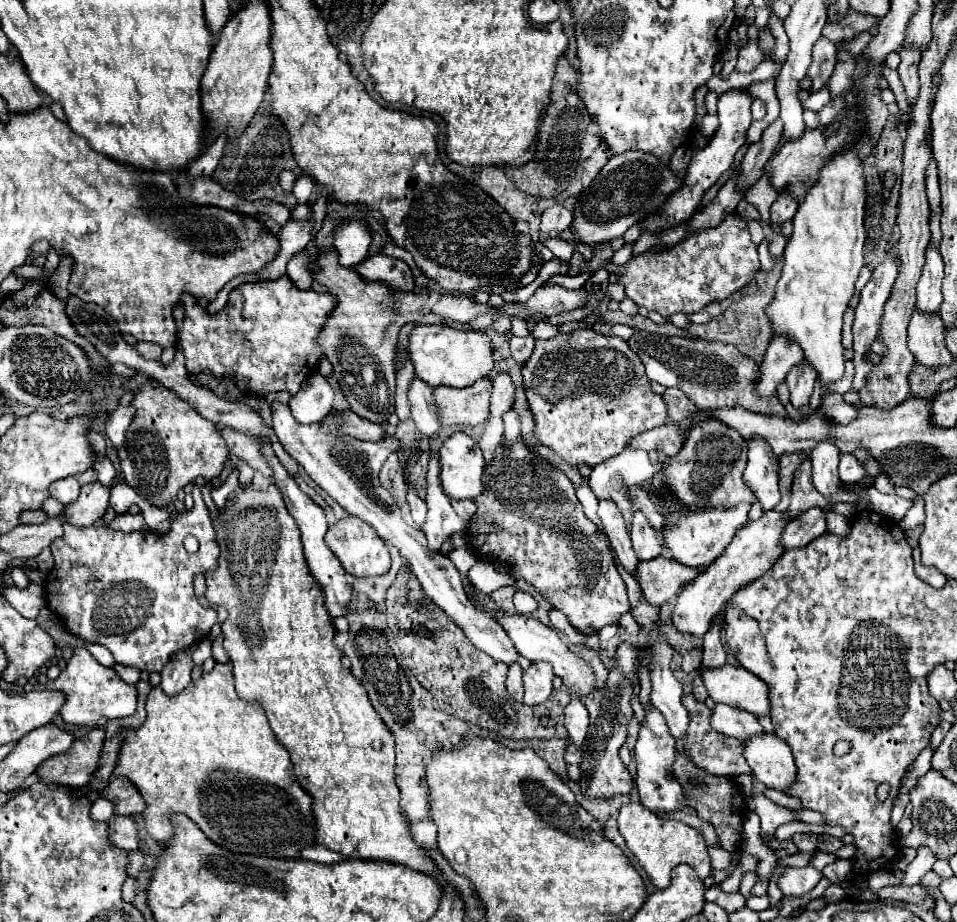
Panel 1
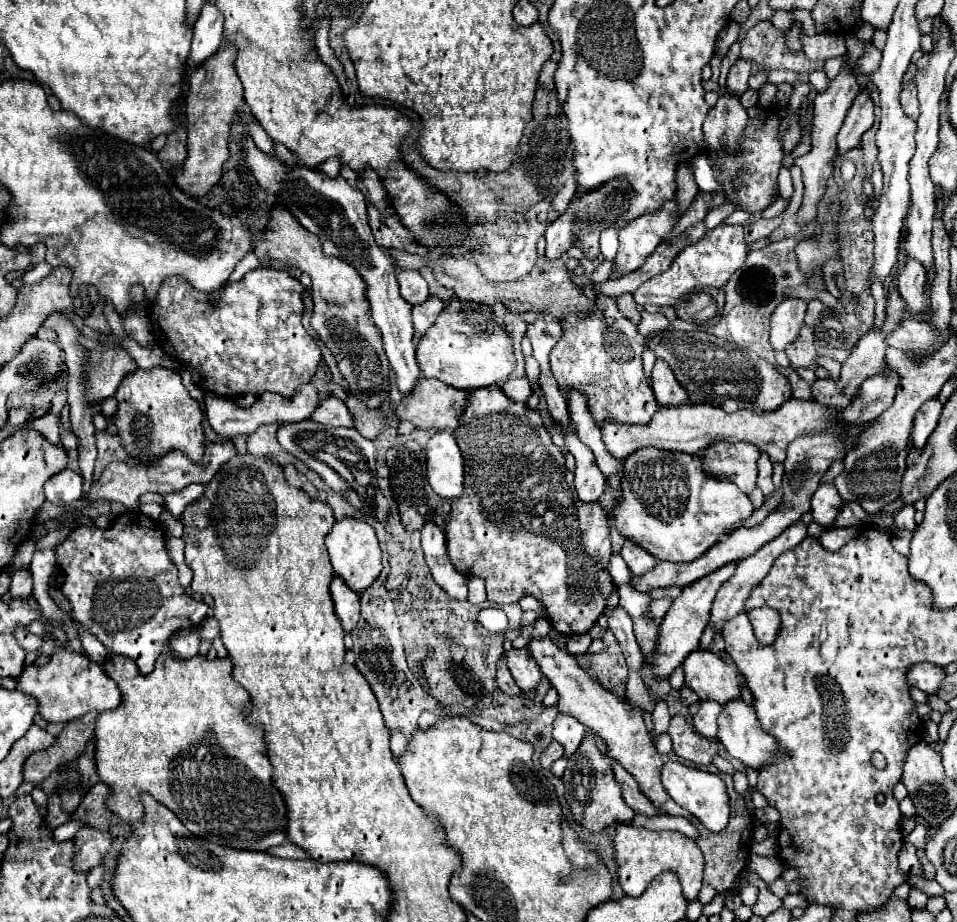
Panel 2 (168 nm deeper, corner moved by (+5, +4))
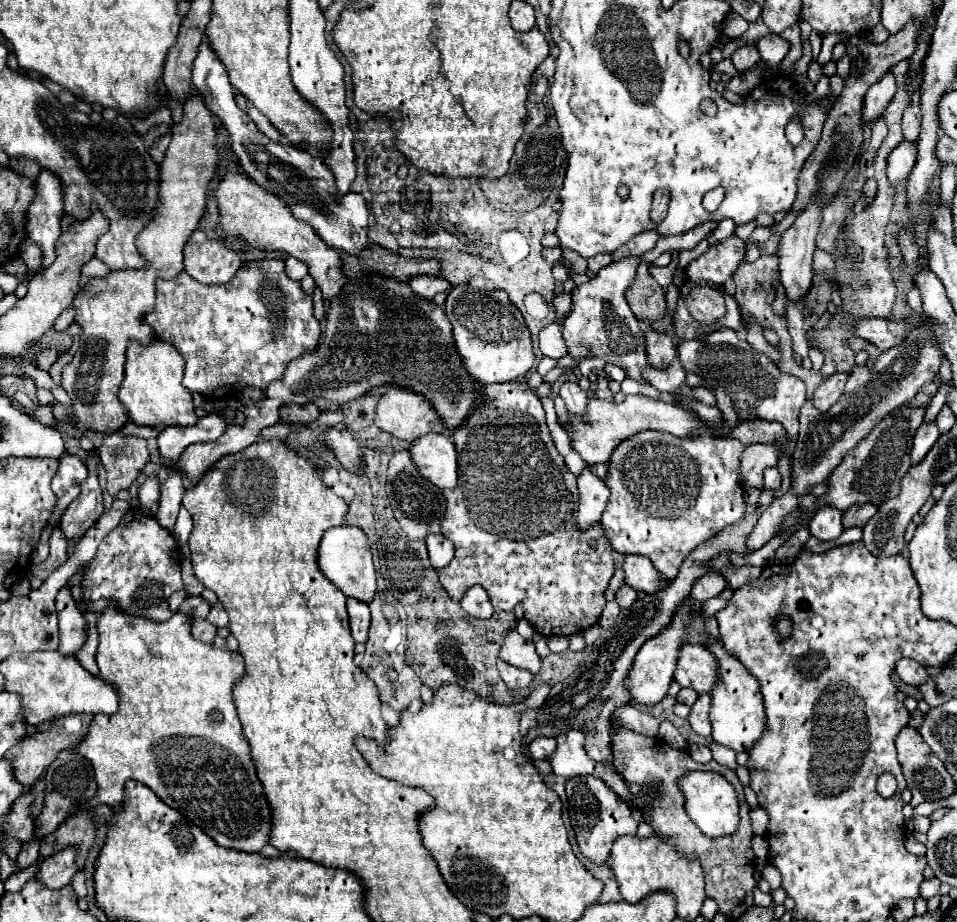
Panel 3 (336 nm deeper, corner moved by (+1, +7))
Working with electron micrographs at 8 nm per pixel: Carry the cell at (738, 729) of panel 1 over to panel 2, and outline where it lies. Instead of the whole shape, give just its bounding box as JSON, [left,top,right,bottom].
[693,701,723,737]

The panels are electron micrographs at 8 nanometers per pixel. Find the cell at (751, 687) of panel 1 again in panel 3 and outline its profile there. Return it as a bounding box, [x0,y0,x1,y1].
[673,644,717,694]

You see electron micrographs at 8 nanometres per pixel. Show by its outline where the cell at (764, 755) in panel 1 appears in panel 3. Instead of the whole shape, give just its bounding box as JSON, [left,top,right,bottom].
[705,636,765,752]

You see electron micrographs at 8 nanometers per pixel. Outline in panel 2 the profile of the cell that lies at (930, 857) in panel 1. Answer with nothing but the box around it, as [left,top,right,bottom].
[905,823,927,849]

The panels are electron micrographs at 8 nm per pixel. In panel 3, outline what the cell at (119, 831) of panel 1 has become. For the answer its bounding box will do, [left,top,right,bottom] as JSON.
[35,848,77,890]

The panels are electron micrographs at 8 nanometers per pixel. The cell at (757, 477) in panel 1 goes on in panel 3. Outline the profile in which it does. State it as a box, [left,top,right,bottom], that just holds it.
[765,468,781,490]

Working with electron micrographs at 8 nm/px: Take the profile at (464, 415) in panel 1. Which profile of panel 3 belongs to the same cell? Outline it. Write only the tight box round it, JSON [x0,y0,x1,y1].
[375,388,443,442]

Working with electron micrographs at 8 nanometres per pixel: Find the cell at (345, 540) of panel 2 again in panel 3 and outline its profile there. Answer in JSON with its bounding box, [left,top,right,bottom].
[317,526,377,602]

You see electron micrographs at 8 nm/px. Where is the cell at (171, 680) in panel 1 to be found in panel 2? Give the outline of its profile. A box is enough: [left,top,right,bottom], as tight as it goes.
[169,629,201,659]

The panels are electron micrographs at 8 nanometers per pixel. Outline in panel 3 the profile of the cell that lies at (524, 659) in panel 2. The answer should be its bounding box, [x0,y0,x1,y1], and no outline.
[499,630,541,674]

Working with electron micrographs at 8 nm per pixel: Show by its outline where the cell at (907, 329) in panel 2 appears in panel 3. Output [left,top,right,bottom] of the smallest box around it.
[853,318,909,350]

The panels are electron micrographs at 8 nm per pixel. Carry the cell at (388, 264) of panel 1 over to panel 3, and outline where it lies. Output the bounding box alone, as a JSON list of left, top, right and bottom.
[409,276,451,298]

